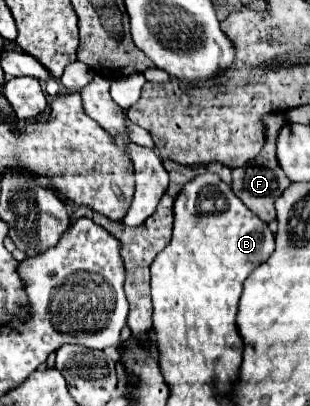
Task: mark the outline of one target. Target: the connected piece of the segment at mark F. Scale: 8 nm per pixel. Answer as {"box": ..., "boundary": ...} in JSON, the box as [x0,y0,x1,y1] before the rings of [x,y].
{"box":[232,114,290,222],"boundary":[[[270,114],[270,116],[266,116],[266,144],[264,144],[260,156],[254,158],[248,166],[232,170],[232,176],[234,176],[234,180],[232,180],[234,194],[264,222],[272,222],[276,218],[274,202],[290,186],[290,180],[286,178],[286,174],[282,172],[282,168],[280,168],[280,164],[276,160],[276,136],[278,136],[282,124],[286,124],[286,118],[282,114]]]}

